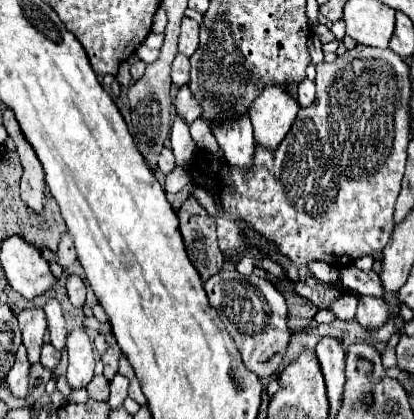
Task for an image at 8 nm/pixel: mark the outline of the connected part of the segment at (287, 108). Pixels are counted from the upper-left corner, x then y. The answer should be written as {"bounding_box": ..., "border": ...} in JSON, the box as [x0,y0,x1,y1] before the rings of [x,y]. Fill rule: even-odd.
{"bounding_box":[248,83,300,149],"border":[[[272,83],[270,87],[264,87],[248,111],[254,125],[254,139],[268,149],[278,147],[294,123],[298,109],[300,107],[288,89]]]}

